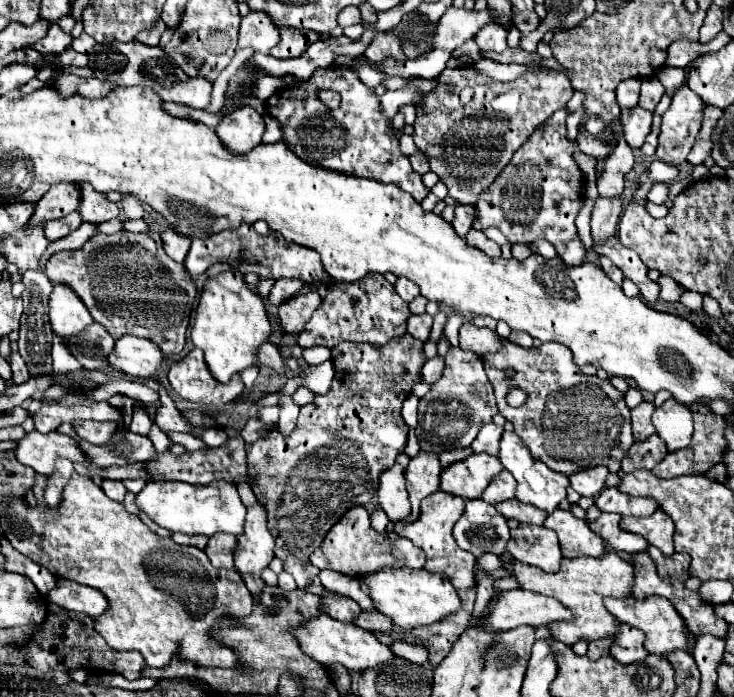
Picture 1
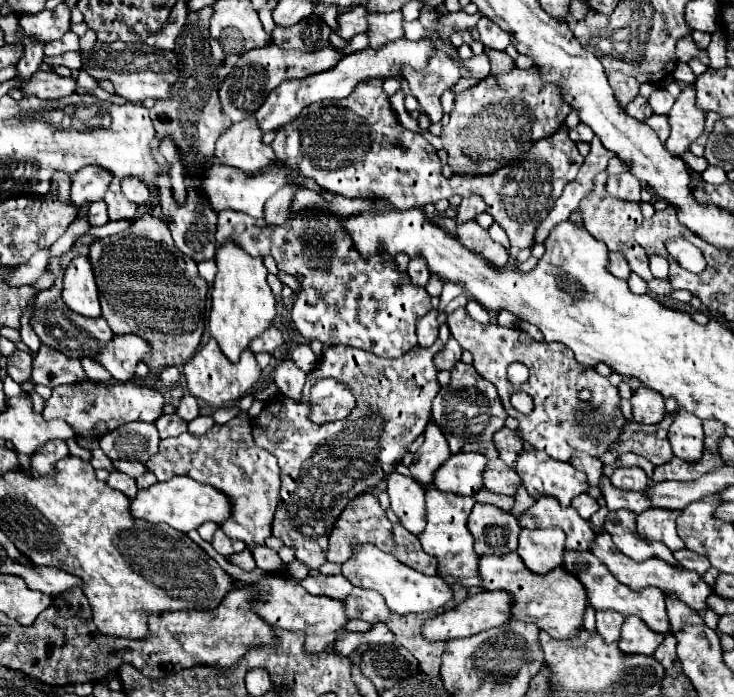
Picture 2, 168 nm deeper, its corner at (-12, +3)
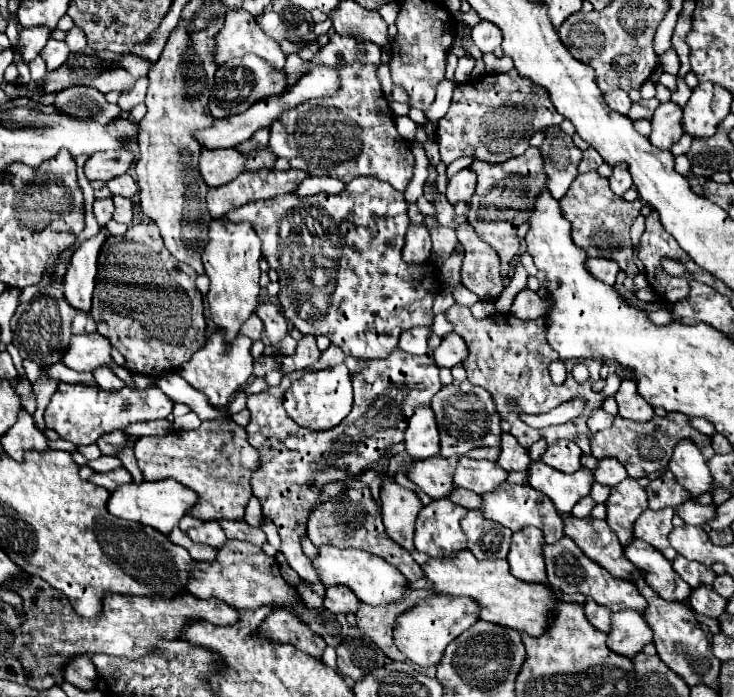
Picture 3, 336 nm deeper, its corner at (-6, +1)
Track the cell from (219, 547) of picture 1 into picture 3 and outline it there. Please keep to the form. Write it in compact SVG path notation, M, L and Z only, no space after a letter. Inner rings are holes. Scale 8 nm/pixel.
M204 521L200 527L192 527L186 531L186 535L194 541L194 543L204 543L210 547L220 547L226 541L224 531L220 529L218 523L214 521Z

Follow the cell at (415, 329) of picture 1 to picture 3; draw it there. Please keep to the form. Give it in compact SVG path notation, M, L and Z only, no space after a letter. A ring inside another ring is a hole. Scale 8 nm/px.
M412 327L410 331L404 331L400 335L398 347L412 355L426 355L428 353L428 335L430 335L428 327Z

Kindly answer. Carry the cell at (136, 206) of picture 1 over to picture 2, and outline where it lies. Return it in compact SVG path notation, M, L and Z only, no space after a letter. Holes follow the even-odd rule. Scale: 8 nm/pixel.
M124 179L122 181L122 193L136 205L148 205L150 189L144 181L140 179Z

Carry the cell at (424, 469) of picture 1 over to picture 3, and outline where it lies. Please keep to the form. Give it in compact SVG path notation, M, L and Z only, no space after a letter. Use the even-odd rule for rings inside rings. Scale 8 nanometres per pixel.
M430 405L414 409L414 415L410 417L410 423L406 427L404 443L412 459L428 459L430 455L438 455L434 451L440 451L440 437Z

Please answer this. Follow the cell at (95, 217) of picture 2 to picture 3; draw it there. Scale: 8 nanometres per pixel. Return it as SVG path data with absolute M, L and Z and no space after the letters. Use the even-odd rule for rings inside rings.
M112 197L96 199L94 201L94 215L96 215L100 225L106 225L112 219L112 215L114 215L114 201L112 201Z

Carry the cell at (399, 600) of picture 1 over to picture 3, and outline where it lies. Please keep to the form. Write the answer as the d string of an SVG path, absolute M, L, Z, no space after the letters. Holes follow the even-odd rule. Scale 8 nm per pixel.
M322 545L318 547L318 555L312 559L312 567L326 587L346 585L362 603L368 605L388 605L398 601L406 589L406 577L394 565L360 549L338 549L334 545Z

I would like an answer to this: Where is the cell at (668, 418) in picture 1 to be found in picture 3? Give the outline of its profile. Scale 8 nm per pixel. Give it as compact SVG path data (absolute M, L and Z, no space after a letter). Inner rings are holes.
M682 439L676 445L668 469L674 473L676 481L690 493L692 499L710 493L708 465L702 459L700 449L690 439Z

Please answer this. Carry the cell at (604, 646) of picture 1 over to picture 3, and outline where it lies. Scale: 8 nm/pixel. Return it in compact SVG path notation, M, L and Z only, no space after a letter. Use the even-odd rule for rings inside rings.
M586 599L586 603L584 603L584 613L586 613L588 621L590 621L596 629L600 629L600 631L604 631L604 633L610 631L610 615L612 615L610 609L594 603L594 599Z

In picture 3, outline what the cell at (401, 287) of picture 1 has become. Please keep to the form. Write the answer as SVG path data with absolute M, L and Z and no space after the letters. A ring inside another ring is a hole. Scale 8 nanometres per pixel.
M410 223L406 233L406 247L404 247L404 259L408 263L426 263L432 253L432 241L430 233L424 223Z

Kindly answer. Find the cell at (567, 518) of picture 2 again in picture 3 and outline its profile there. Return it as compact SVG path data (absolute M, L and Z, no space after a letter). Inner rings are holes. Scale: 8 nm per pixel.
M502 483L498 487L498 491L490 491L486 495L482 495L482 507L480 507L482 515L486 515L486 519L492 519L504 527L508 527L510 531L520 531L528 525L538 527L544 533L546 543L556 543L564 533L564 525L562 525L562 515L556 511L554 503L542 495L540 491L536 491L530 485L514 485L514 483Z

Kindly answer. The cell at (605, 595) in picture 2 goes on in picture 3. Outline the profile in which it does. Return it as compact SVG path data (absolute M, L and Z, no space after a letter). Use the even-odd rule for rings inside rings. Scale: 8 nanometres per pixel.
M562 537L558 543L554 545L544 545L542 553L546 555L546 573L548 573L548 585L554 587L558 593L582 593L586 597L592 597L596 603L608 607L610 611L622 611L626 609L634 609L638 613L642 613L646 609L646 599L638 593L636 585L630 583L628 579L614 579L614 575L602 571L602 567L598 567L598 563L594 563L592 559L586 559L586 555L582 555L582 551L578 551L578 547L574 547L574 541L570 537Z

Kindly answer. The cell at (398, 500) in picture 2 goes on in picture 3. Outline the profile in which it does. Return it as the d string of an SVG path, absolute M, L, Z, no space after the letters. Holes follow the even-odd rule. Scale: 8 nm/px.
M382 483L380 509L390 539L408 551L414 551L414 521L422 509L418 495L398 483Z

